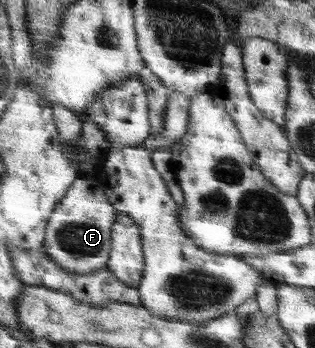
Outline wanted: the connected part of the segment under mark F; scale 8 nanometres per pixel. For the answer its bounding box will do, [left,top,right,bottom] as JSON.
[45,176,120,274]

